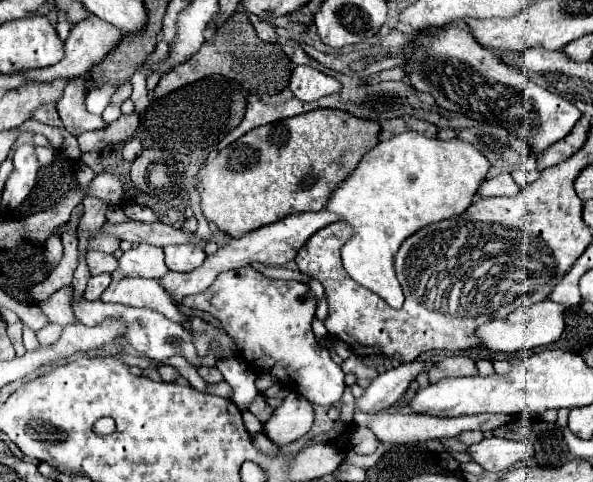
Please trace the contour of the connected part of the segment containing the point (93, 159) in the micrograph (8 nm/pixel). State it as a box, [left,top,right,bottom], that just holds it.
[81,152,103,175]

